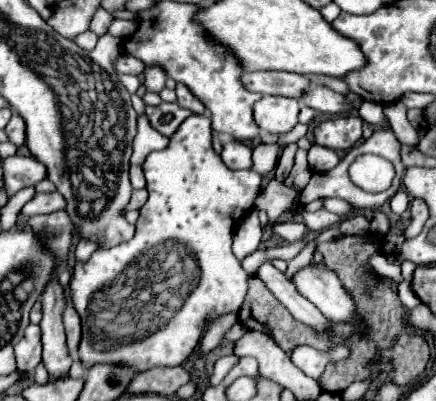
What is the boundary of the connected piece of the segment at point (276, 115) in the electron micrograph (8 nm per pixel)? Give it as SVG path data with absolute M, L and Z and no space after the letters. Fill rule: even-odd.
M264 96L254 104L254 120L256 124L272 134L286 134L298 124L298 100L294 98L278 98Z

